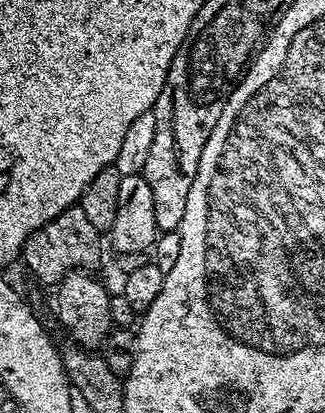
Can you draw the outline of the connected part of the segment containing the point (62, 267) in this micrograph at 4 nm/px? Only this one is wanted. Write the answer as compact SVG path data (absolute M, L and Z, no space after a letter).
M81 204L67 208L57 218L39 227L26 240L21 258L28 268L45 284L58 285L73 270L94 269L103 254L103 234L90 221Z

